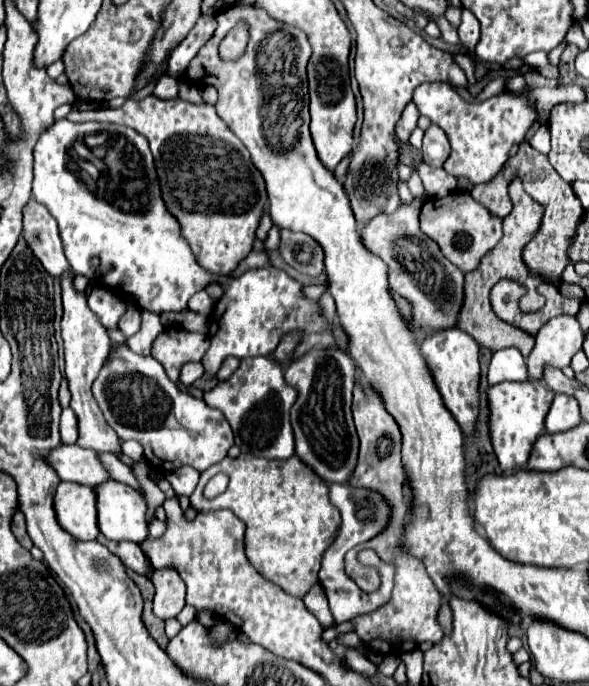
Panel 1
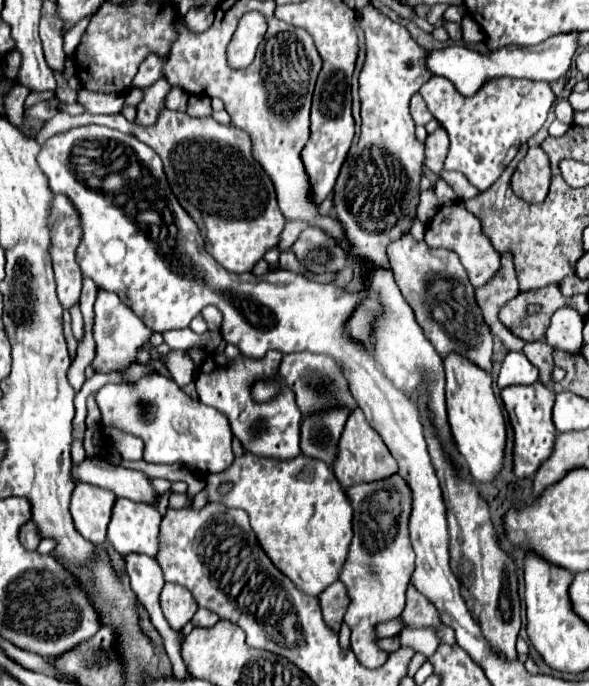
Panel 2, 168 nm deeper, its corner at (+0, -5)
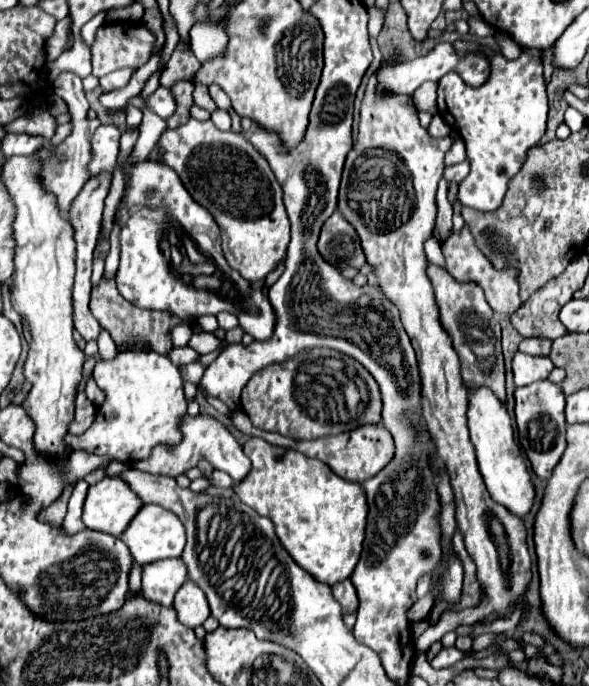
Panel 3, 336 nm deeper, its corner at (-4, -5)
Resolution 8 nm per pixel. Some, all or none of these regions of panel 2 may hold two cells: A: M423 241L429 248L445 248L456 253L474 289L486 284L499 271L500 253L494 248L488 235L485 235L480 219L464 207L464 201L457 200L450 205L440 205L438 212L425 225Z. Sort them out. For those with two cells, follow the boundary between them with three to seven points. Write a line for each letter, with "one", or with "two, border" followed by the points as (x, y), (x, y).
A: one

